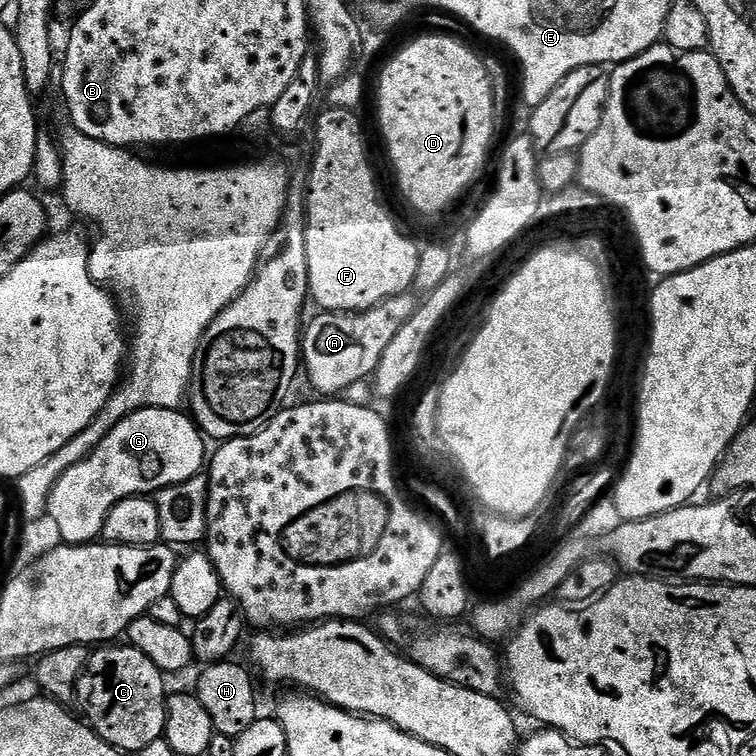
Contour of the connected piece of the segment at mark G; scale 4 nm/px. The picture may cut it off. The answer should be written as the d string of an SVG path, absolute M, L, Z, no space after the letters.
M139 408L137 412L130 413L126 418L122 418L122 422L118 422L118 426L114 426L114 430L110 430L110 434L106 434L106 438L102 438L102 442L98 442L98 446L93 452L87 456L82 462L78 462L78 466L70 466L70 470L66 470L66 474L62 474L62 478L58 478L58 482L54 486L54 490L50 494L50 502L48 503L47 519L56 523L56 528L60 531L60 540L65 544L90 544L93 543L103 533L104 523L106 522L106 514L110 514L110 510L118 502L122 502L131 496L148 496L161 492L164 488L174 486L178 482L186 482L190 478L201 475L202 469L206 464L206 452L204 456L205 437L199 428L196 427L196 421L191 415L185 414L183 411L174 408Z

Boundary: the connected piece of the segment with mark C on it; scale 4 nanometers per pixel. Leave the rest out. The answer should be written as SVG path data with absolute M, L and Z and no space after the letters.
M100 646L88 657L88 664L84 667L84 675L80 677L76 687L75 703L85 712L86 723L96 735L101 736L112 748L119 748L121 753L139 754L150 742L161 739L166 726L166 691L164 692L165 673L160 671L146 654L142 654L131 646L112 648L116 646Z

